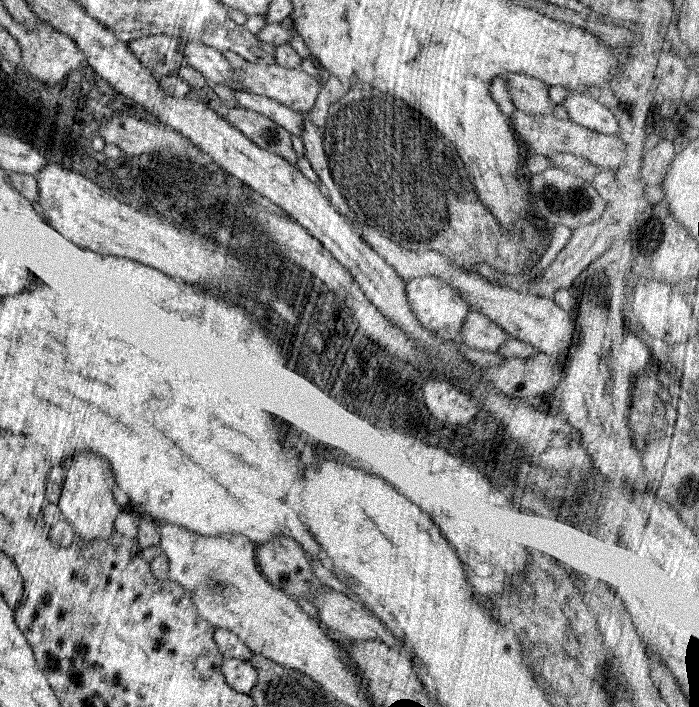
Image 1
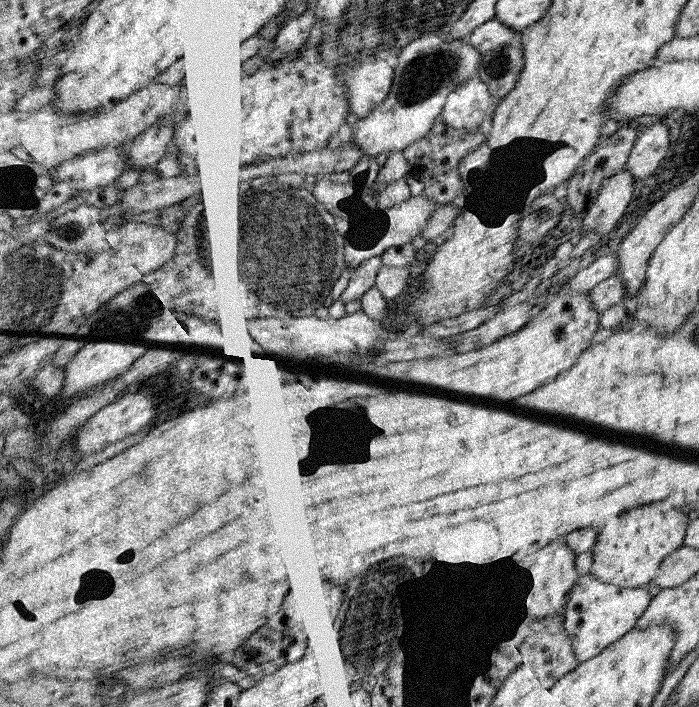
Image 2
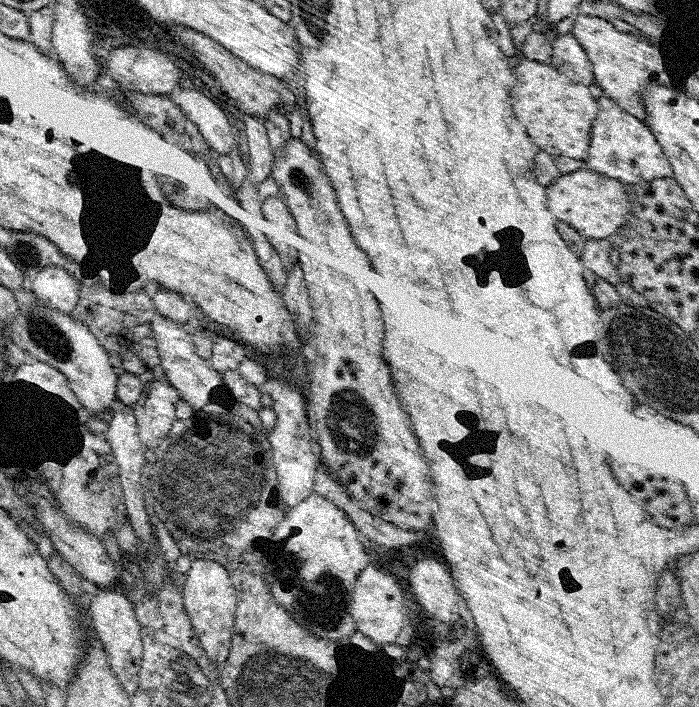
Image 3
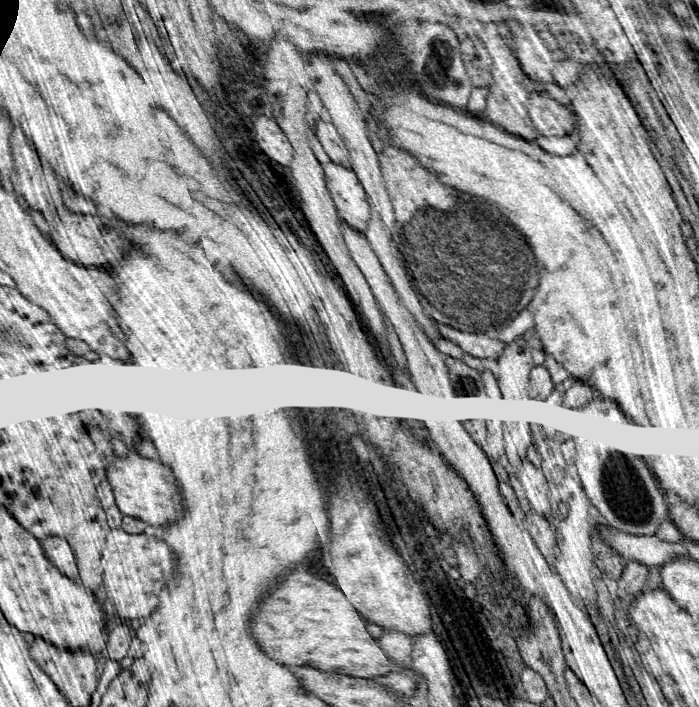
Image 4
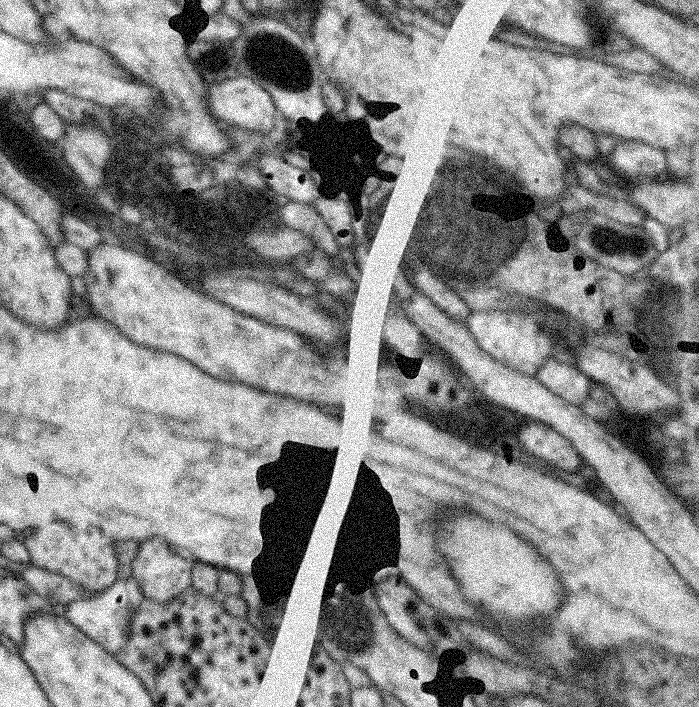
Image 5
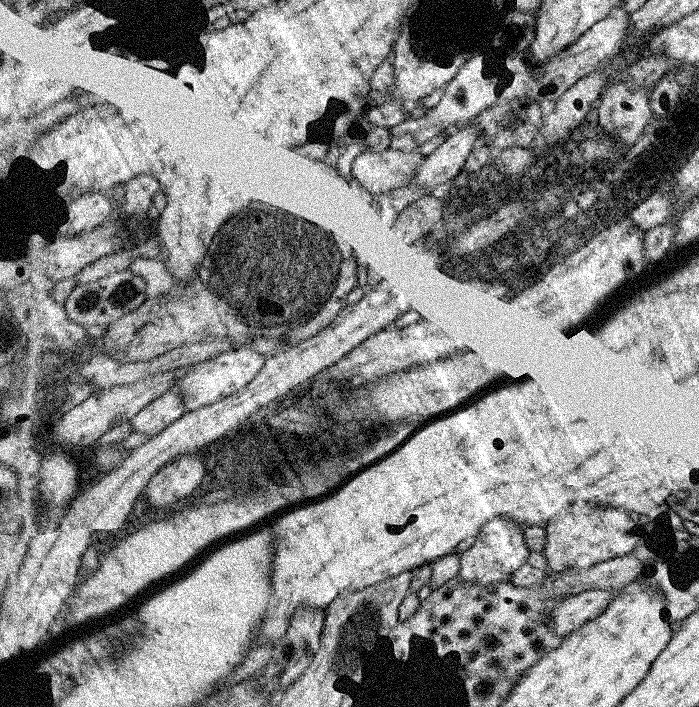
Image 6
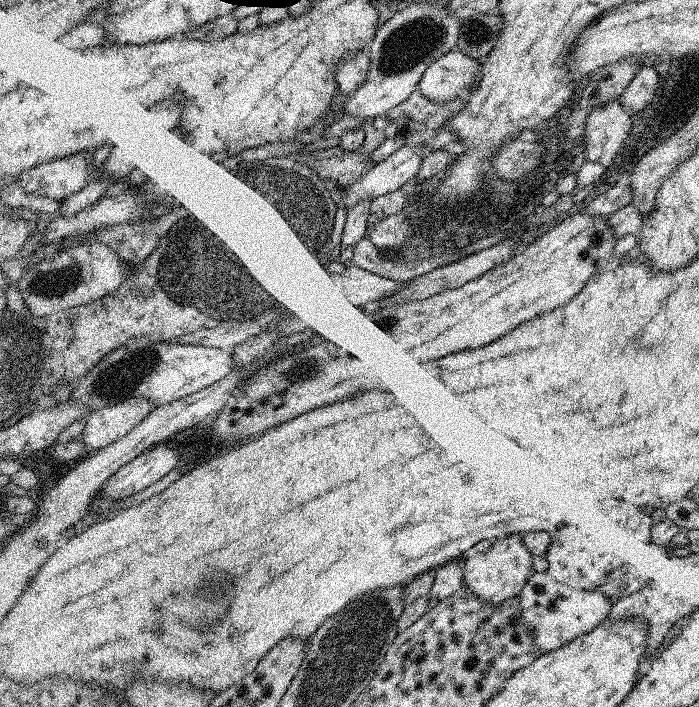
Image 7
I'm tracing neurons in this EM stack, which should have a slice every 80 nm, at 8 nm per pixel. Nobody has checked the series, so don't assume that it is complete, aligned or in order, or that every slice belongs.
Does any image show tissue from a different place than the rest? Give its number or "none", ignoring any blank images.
none

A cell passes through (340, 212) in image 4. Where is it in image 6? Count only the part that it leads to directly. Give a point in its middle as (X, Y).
(206, 382)

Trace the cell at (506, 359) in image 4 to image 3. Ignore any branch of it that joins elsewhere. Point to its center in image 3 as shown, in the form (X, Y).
(159, 413)

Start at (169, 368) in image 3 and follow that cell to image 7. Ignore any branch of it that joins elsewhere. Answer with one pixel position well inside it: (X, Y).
(387, 176)

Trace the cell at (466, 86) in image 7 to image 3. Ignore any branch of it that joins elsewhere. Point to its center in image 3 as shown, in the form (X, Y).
(56, 288)

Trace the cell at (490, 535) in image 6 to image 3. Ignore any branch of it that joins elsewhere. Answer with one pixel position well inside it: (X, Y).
(595, 206)

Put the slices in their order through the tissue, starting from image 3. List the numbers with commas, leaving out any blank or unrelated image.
3, 2, 7, 5, 6, 1, 4

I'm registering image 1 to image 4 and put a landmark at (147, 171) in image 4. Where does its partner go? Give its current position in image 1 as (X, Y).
(349, 514)

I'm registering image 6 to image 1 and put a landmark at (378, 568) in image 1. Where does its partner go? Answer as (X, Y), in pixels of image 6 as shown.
(224, 627)

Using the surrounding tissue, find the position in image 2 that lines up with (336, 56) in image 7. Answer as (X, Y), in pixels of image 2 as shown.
(358, 73)

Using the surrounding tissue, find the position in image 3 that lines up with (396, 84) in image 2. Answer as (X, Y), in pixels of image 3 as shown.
(48, 358)

